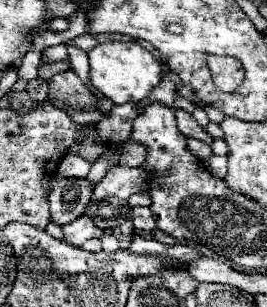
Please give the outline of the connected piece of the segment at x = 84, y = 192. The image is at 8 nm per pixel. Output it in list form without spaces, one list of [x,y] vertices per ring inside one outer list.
[[[53,177],[49,183],[51,221],[65,225],[83,215],[85,205],[91,199],[93,183],[77,177]]]

